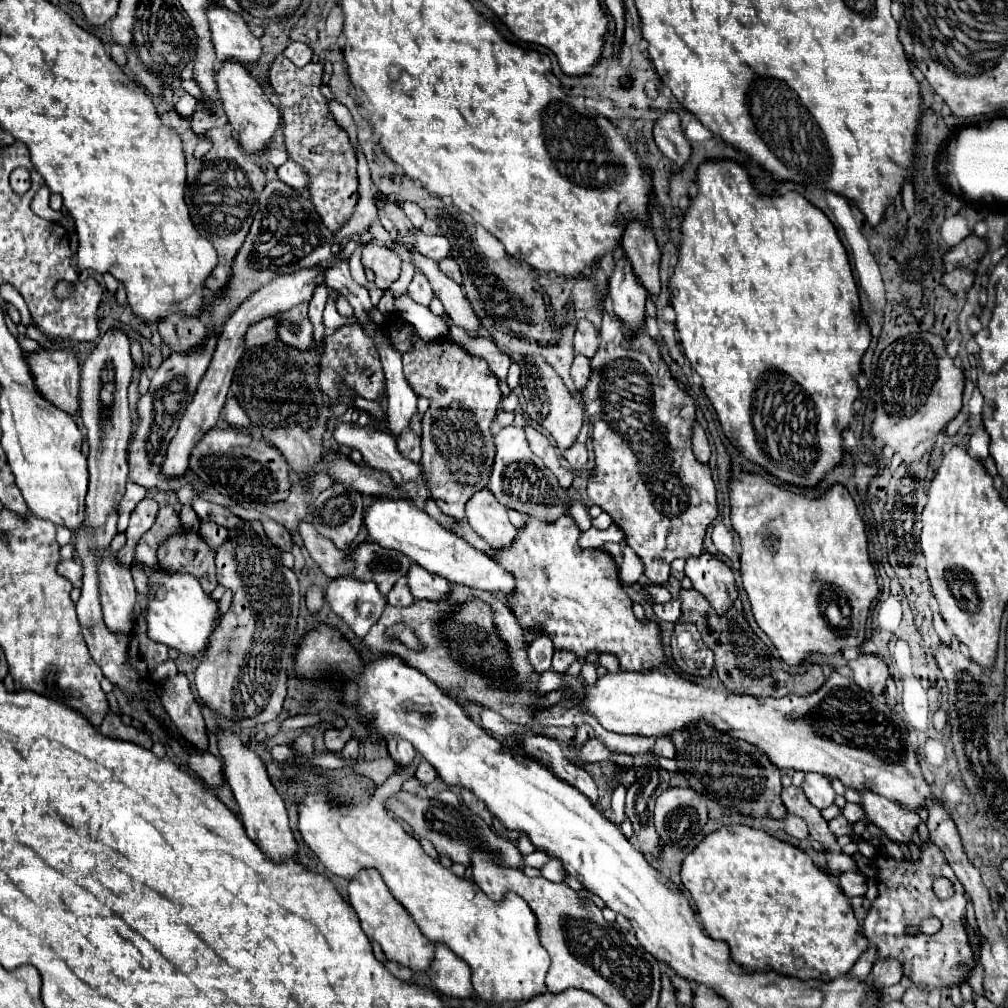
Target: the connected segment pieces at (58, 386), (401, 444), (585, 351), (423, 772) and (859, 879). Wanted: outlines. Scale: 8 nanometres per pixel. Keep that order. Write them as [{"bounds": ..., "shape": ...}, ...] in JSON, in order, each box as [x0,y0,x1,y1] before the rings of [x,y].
[{"bounds":[25,349,81,415],"shape":[[[71,349],[33,351],[25,355],[35,389],[55,407],[69,415],[81,411],[79,405],[79,375],[81,365]]]},{"bounds":[395,427,421,463],"shape":[[[411,427],[401,431],[395,441],[397,441],[397,449],[399,449],[399,453],[403,457],[407,457],[411,461],[417,461],[417,463],[421,461],[421,445],[419,445],[421,439],[419,439],[419,435]]]},{"bounds":[575,319,599,361],"shape":[[[581,319],[579,325],[577,325],[577,331],[575,331],[575,353],[583,355],[583,357],[587,357],[591,361],[595,357],[597,349],[599,349],[597,329],[589,321]]]},{"bounds":[415,761,437,785],"shape":[[[425,761],[419,763],[419,769],[417,769],[417,773],[415,773],[415,777],[417,777],[421,783],[425,783],[425,785],[431,783],[431,781],[435,779],[435,775],[437,775],[435,769],[433,769],[429,763],[425,763]]]},{"bounds":[839,871,867,899],"shape":[[[845,871],[839,875],[839,885],[849,899],[863,897],[867,891],[867,877],[859,871]]]}]

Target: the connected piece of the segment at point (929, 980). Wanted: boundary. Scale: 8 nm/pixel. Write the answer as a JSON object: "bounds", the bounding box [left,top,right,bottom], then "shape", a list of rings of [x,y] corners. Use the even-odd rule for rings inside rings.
{"bounds":[863,841,973,989],"shape":[[[929,841],[927,845],[923,845],[919,861],[897,863],[891,857],[879,857],[877,859],[877,875],[879,875],[879,897],[873,901],[873,905],[867,913],[867,919],[863,923],[863,935],[877,947],[879,957],[899,959],[903,963],[903,975],[907,975],[921,989],[933,989],[933,987],[947,989],[951,985],[959,985],[967,977],[967,971],[973,965],[973,951],[971,951],[967,933],[961,925],[961,915],[965,913],[967,899],[965,899],[965,891],[961,889],[953,869],[949,869],[949,865],[945,865],[945,857],[941,857],[941,851]],[[937,877],[947,877],[953,883],[953,891],[955,891],[953,897],[939,899],[933,893],[933,881]],[[925,917],[937,917],[943,923],[943,927],[935,935],[921,933],[921,921]]]}

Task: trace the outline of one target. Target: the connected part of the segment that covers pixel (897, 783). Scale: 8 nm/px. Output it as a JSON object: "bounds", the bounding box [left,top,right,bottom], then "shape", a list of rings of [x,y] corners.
{"bounds":[563,663,935,811],"shape":[[[671,663],[659,665],[647,673],[605,673],[597,677],[593,685],[589,685],[581,675],[571,677],[567,671],[563,673],[563,689],[569,691],[567,703],[563,707],[577,707],[581,713],[593,715],[601,727],[621,735],[641,735],[641,737],[667,737],[673,731],[683,731],[693,725],[709,725],[719,733],[725,733],[733,739],[743,739],[757,747],[767,759],[779,769],[795,769],[803,773],[821,773],[829,779],[839,779],[845,787],[863,791],[869,789],[877,795],[887,797],[889,801],[901,805],[907,811],[917,811],[925,807],[927,799],[933,799],[935,793],[927,783],[917,749],[909,743],[909,731],[901,717],[889,709],[881,697],[865,693],[855,685],[855,681],[831,673],[825,685],[807,695],[785,695],[781,699],[773,697],[755,697],[749,693],[735,693],[729,689],[713,689],[703,687],[699,683],[683,677]]]}

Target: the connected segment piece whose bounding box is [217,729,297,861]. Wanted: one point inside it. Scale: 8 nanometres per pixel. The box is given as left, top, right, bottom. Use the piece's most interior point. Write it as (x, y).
(262, 810)

